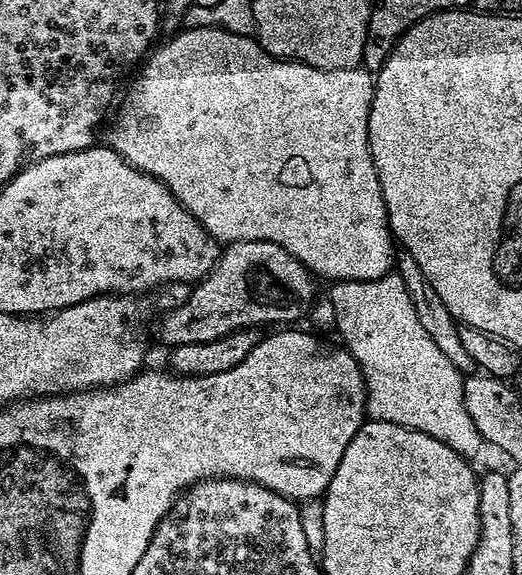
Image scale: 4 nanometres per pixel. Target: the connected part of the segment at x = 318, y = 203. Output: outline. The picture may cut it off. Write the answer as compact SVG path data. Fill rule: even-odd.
M210 26L186 28L180 28L171 35L176 37L169 38L164 45L156 44L142 62L143 74L132 83L131 97L123 101L123 110L111 133L110 148L121 154L123 160L128 161L133 168L142 169L169 187L172 195L201 223L201 227L205 227L207 234L220 243L277 243L311 270L316 278L328 277L331 283L377 280L390 274L397 261L396 246L393 244L391 227L387 224L387 208L381 183L377 179L377 167L373 167L369 151L369 111L375 94L375 77L362 67L325 71L300 61L284 61L281 57L269 55L269 51L262 49L254 36L237 35Z

